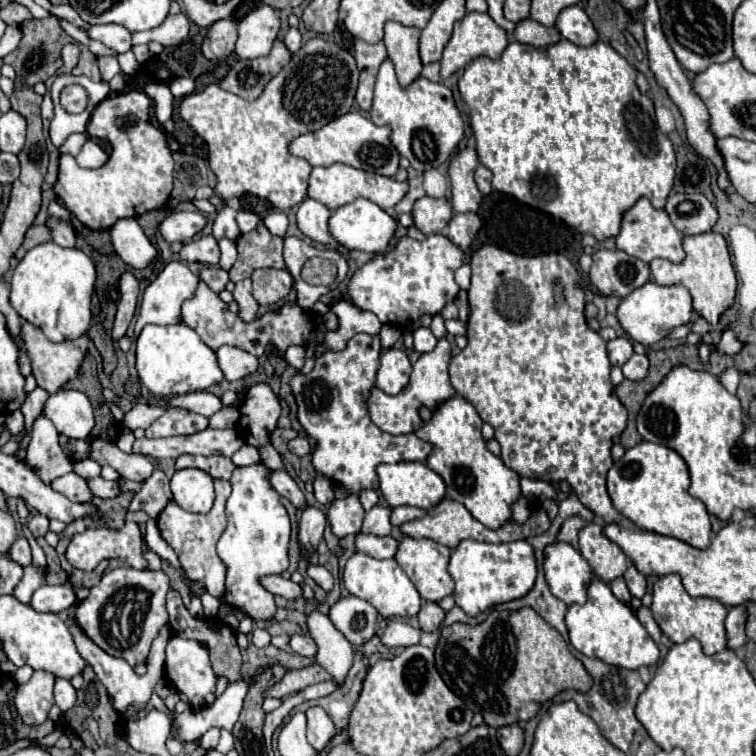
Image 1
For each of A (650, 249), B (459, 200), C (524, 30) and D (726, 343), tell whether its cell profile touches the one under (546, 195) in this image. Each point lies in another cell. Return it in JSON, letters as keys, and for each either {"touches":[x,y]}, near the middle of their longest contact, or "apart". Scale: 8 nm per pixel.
{"A":{"touches":[631,206]},"B":{"touches":[477,155]},"C":{"touches":[533,45]},"D":"apart"}

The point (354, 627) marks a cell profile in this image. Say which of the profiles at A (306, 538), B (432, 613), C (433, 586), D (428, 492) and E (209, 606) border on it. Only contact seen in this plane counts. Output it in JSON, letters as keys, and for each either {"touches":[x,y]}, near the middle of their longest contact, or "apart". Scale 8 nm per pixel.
{"A":"apart","B":"apart","C":"apart","D":"apart","E":"apart"}

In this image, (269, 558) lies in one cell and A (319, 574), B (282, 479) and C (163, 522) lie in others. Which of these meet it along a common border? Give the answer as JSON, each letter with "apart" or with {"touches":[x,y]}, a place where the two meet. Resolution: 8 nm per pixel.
{"A":"apart","B":{"touches":[271,484]},"C":{"touches":[219,539]}}

